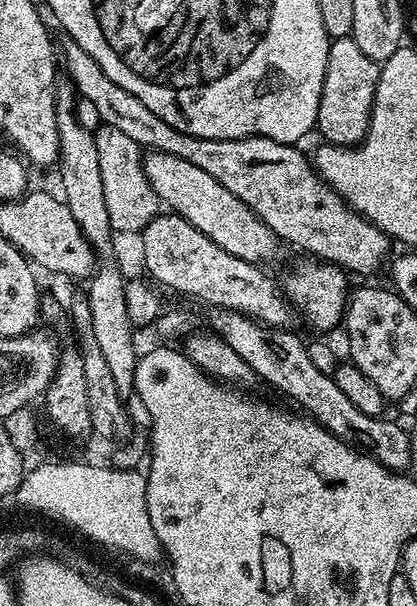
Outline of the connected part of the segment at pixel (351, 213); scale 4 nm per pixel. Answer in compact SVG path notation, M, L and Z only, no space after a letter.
M70 41L64 43L63 49L61 47L61 65L62 68L64 65L67 71L66 78L77 92L78 98L82 102L84 99L99 114L98 122L100 124L121 129L122 133L131 137L147 151L173 153L173 157L181 157L181 161L189 161L191 164L205 169L205 173L209 173L209 177L214 177L221 185L225 185L225 189L229 189L229 193L233 193L233 197L241 197L241 201L245 201L245 205L249 205L249 209L253 209L253 213L257 213L257 217L261 217L265 221L265 225L269 225L269 229L273 229L273 233L280 241L284 244L296 243L308 256L342 267L344 272L350 273L352 276L354 276L353 274L371 275L382 265L383 258L385 258L385 263L388 258L387 250L393 246L392 240L382 229L370 223L365 216L360 215L354 207L351 207L319 175L312 160L308 156L306 159L298 151L300 149L298 146L273 141L269 137L260 135L244 139L189 137L189 133L181 133L181 129L173 129L173 125L165 125L165 121L161 121L161 117L157 117L157 113L152 113L147 106L141 105L141 101L137 101L137 97L133 97L133 93L129 93L129 89L121 89L121 85L117 85L117 81L109 81L109 77L105 77L105 73L101 69L101 65L97 65L97 61L93 61L93 57L89 57L89 53L85 53L85 49L81 49L79 45Z

